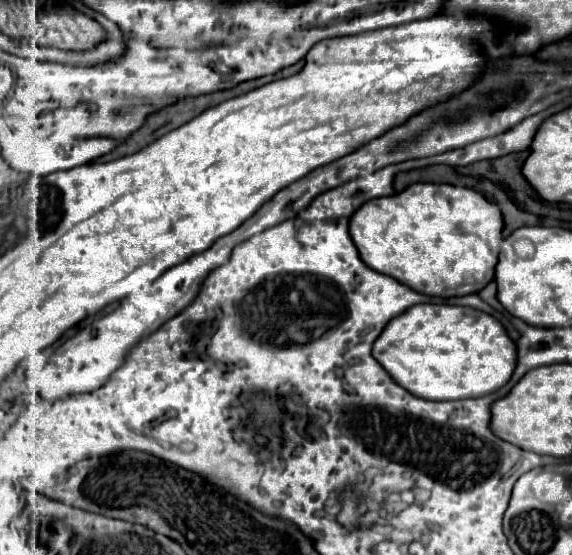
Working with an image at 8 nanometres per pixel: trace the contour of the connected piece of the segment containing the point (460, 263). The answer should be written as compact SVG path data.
M419 182L399 194L365 202L351 216L349 232L361 260L373 270L395 276L395 280L413 288L415 292L453 298L477 294L495 278L495 264L499 260L499 248L503 242L503 214L495 202L489 202L483 194L471 188Z

